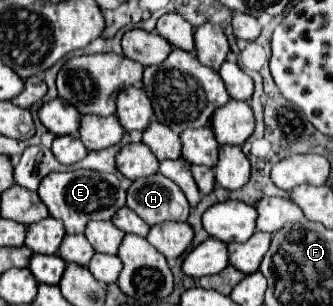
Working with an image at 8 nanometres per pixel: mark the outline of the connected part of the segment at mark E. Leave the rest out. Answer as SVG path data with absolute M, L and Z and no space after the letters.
M72 170L48 174L38 188L40 200L46 204L52 218L64 222L66 234L82 234L90 220L112 220L112 216L126 204L126 190L120 188L116 174L100 174L94 170Z

